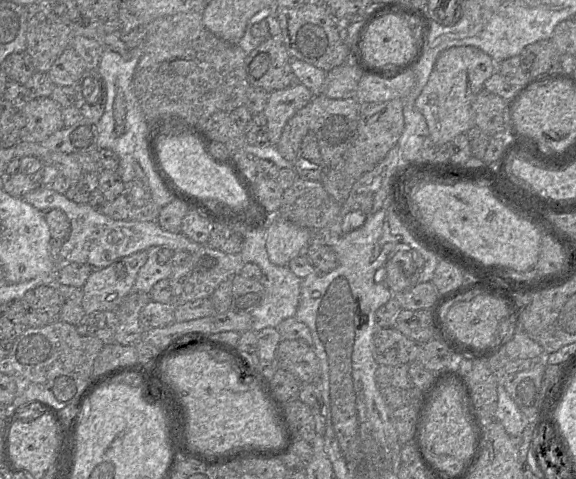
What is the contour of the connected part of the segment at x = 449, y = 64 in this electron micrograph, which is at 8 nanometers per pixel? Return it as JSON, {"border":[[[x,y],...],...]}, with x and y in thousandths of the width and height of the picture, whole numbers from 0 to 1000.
{"border":[[[821,96],[783,98],[764,111],[743,171],[720,219],[736,242],[745,286],[759,303],[778,301],[792,284],[809,280],[821,263],[818,221],[842,169],[863,146],[858,125]]]}

